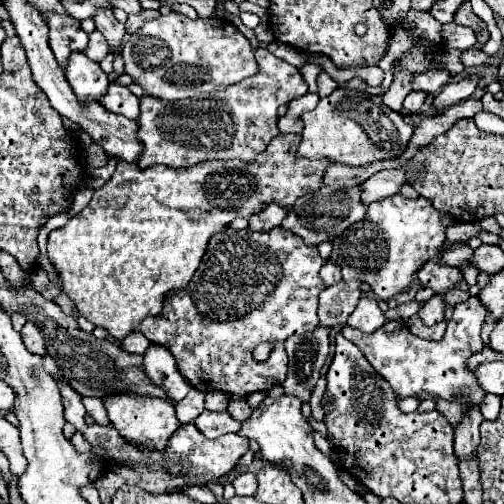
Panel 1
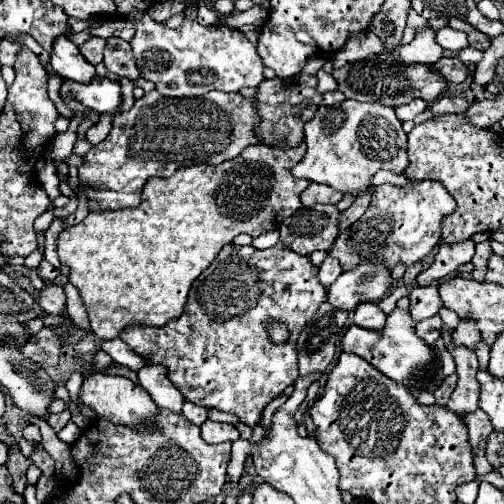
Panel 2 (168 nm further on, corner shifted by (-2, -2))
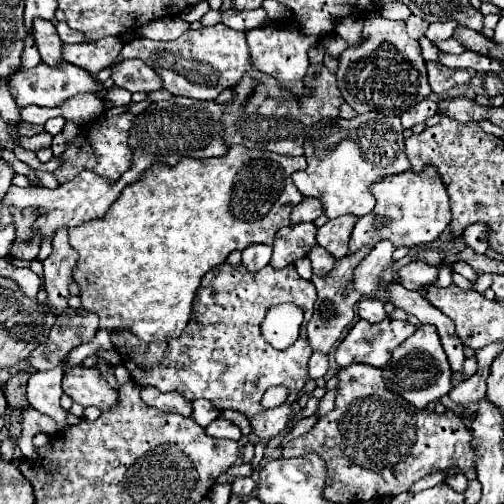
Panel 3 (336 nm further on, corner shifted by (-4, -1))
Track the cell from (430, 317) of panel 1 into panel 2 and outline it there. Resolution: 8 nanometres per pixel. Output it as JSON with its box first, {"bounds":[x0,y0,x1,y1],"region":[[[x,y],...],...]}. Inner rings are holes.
{"bounds":[416,314,444,346],"region":[[[436,314],[436,316],[432,316],[432,318],[426,318],[426,320],[418,322],[418,324],[416,324],[416,334],[418,334],[426,344],[434,346],[436,340],[438,340],[438,336],[442,334],[442,326],[444,326],[444,324],[442,324],[440,316]]]}

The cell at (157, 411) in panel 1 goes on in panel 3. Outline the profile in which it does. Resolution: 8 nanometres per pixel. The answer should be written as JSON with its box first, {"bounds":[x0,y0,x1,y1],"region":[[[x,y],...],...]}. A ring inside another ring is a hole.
{"bounds":[62,365,118,411],"region":[[[76,365],[68,371],[64,371],[64,379],[62,379],[62,389],[64,393],[74,401],[80,403],[82,407],[98,407],[102,411],[116,407],[118,401],[118,391],[114,391],[106,379],[102,377],[102,373],[92,367],[82,367]]]}

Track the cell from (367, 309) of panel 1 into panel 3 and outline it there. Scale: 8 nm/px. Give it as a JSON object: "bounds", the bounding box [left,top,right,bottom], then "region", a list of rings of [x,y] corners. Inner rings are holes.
{"bounds":[358,299,386,323],"region":[[[362,299],[358,303],[358,315],[370,323],[378,323],[382,319],[386,319],[386,311],[384,311],[384,301],[382,299]]]}

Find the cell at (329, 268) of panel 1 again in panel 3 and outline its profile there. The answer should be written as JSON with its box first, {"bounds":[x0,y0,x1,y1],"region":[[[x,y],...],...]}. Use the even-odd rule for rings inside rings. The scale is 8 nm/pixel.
{"bounds":[306,247,334,277],"region":[[[312,247],[306,257],[312,263],[312,273],[320,277],[326,277],[334,265],[334,257],[326,249],[320,249],[320,247]]]}

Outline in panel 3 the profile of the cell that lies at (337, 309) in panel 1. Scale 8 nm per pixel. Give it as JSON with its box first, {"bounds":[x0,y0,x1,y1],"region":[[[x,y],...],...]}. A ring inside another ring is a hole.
{"bounds":[354,241,396,297],"region":[[[392,241],[376,243],[372,253],[356,267],[356,277],[354,277],[356,291],[360,291],[364,297],[376,297],[378,291],[384,289],[378,281],[380,281],[382,269],[392,261],[394,249],[396,247],[392,245]]]}

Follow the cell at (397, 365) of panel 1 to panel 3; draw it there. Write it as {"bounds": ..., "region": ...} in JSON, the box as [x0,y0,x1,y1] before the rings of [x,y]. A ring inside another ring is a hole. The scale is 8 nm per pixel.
{"bounds":[334,317,412,367],"region":[[[386,317],[380,323],[368,323],[360,319],[338,345],[334,359],[338,367],[348,367],[352,363],[384,367],[392,349],[396,349],[410,335],[412,325],[408,321]]]}

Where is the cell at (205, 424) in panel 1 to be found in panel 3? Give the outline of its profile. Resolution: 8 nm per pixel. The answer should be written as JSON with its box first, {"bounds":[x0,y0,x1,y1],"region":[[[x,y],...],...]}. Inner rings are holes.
{"bounds":[206,417,242,441],"region":[[[218,417],[214,419],[208,427],[206,427],[206,433],[214,439],[234,439],[234,441],[240,441],[242,437],[242,431],[228,419],[224,417]]]}

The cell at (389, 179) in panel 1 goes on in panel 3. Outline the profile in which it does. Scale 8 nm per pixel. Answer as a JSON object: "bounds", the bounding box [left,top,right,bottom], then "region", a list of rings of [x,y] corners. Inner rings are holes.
{"bounds":[316,217,354,259],"region":[[[338,217],[322,225],[316,233],[316,243],[324,247],[334,259],[342,259],[348,255],[348,241],[354,229],[354,217]]]}

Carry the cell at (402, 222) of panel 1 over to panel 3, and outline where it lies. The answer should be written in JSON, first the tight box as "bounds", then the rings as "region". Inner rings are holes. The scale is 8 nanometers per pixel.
{"bounds":[350,165,452,253],"region":[[[432,165],[424,167],[420,173],[406,171],[376,181],[370,185],[370,193],[376,199],[376,205],[368,215],[364,215],[364,219],[354,225],[350,237],[350,253],[364,245],[376,245],[380,239],[388,239],[396,247],[414,247],[426,241],[432,243],[442,235],[452,219],[448,193]]]}

